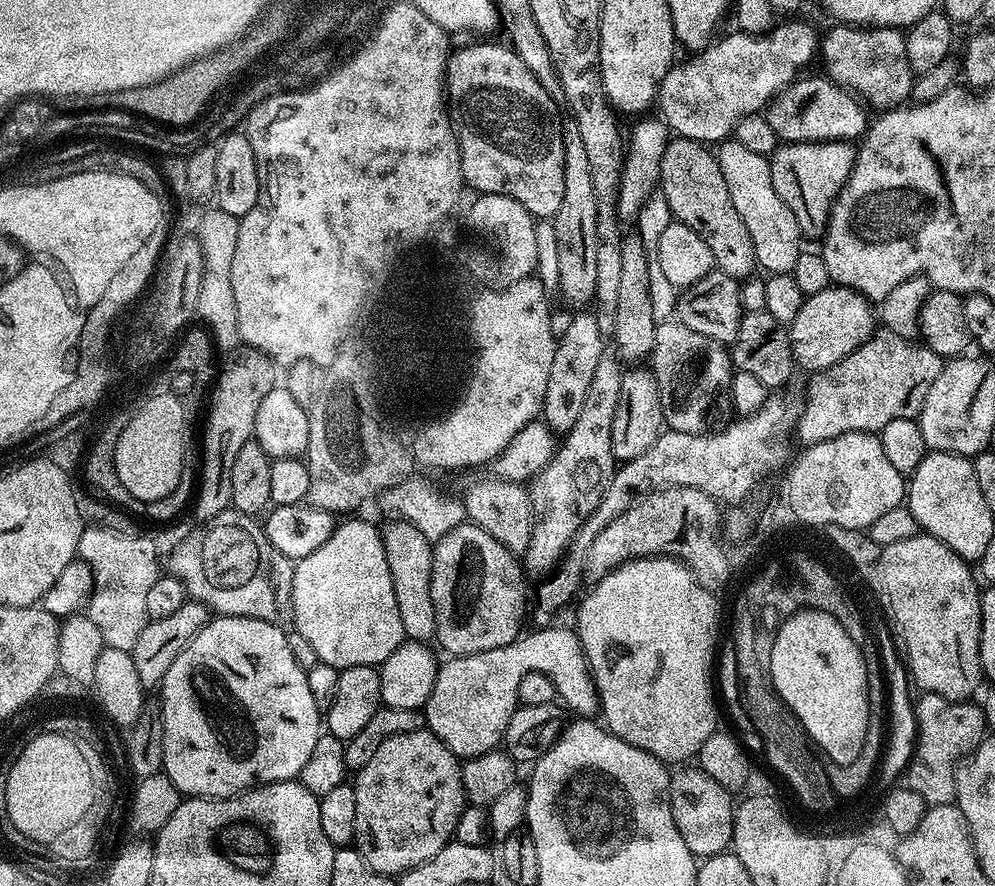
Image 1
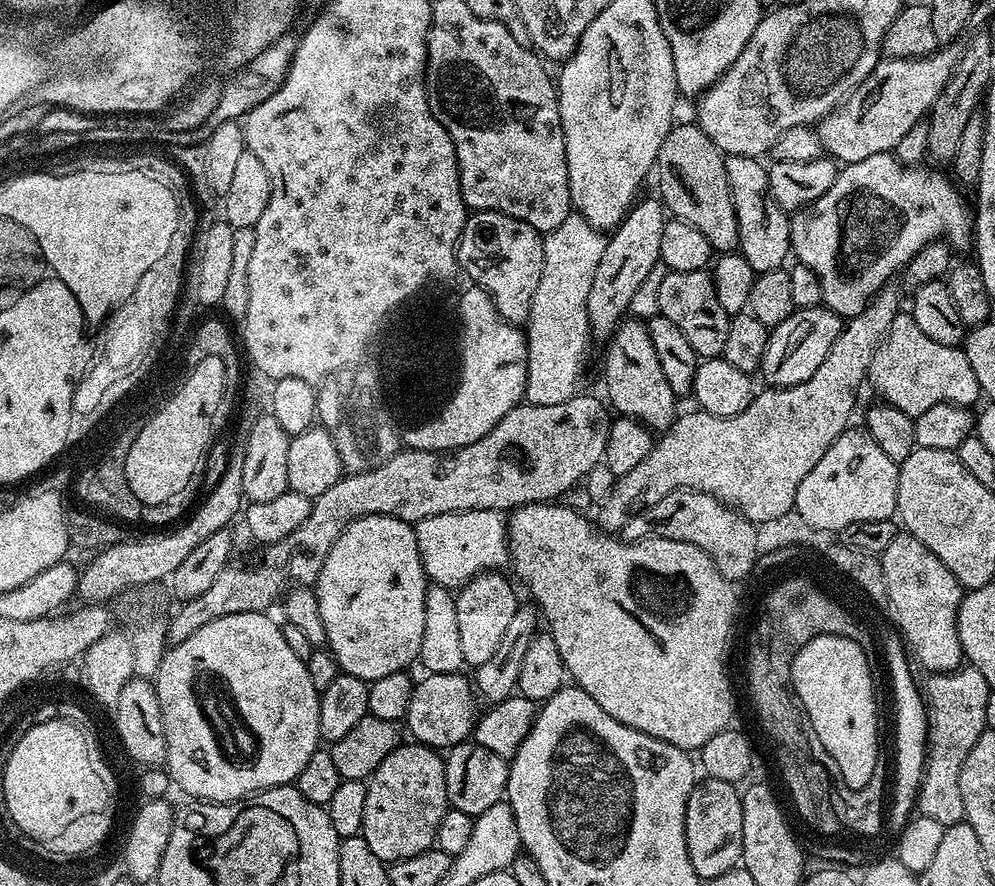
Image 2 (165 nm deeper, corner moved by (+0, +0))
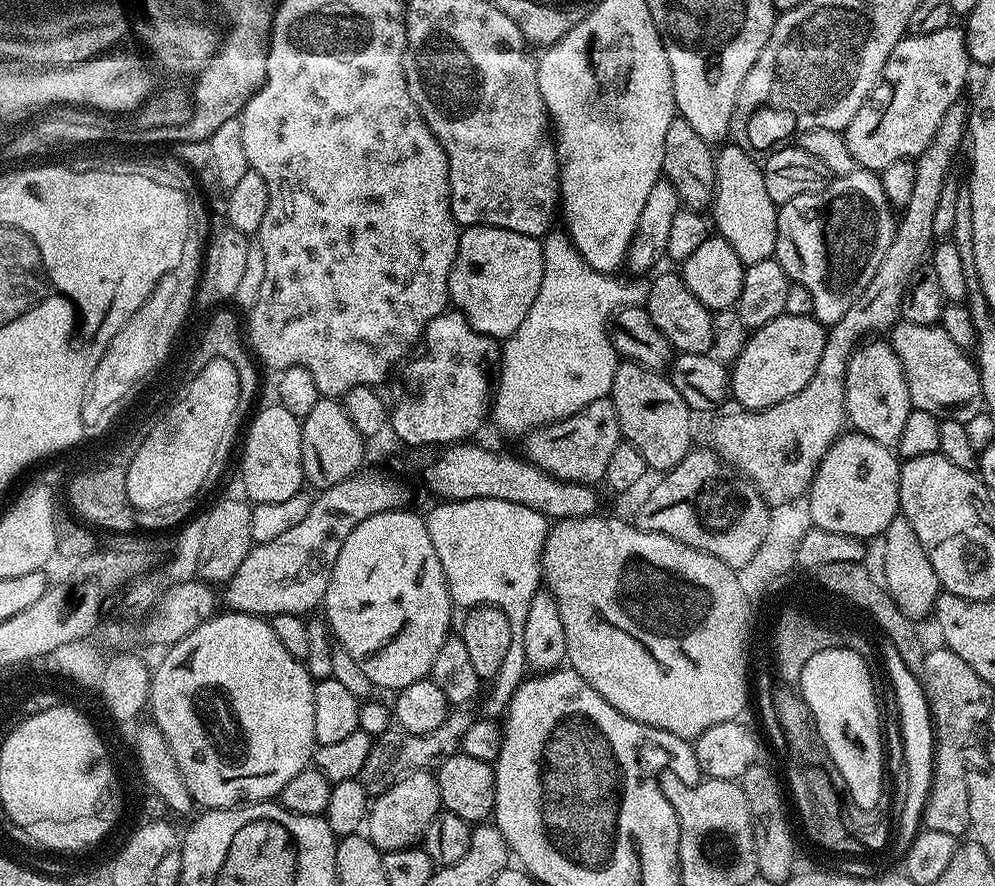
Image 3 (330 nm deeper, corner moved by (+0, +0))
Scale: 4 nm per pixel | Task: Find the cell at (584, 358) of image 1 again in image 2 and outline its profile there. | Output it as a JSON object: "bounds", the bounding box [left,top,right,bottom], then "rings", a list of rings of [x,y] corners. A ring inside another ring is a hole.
{"bounds":[586,198,666,337],"rings":[[[640,198],[607,237],[602,250],[602,262],[598,262],[598,270],[594,270],[594,282],[590,282],[590,298],[586,298],[588,326],[593,337],[611,337],[617,324],[625,319],[631,309],[634,294],[638,294],[642,282],[646,282],[646,274],[650,274],[650,270],[654,270],[654,266],[660,263],[665,219],[666,209],[659,199]]]}

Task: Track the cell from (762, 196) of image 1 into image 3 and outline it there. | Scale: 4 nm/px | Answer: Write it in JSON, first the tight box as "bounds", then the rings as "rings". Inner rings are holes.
{"bounds":[710,143,778,266],"rings":[[[725,143],[715,153],[716,190],[712,193],[710,220],[718,235],[730,242],[734,254],[738,254],[740,261],[747,266],[775,257],[778,205],[766,190],[764,170],[758,160],[756,164],[750,153],[743,152],[738,145],[732,143]]]}

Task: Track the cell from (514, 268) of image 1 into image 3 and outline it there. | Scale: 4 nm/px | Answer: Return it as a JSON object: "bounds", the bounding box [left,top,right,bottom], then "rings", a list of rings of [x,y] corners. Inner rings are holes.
{"bounds":[448,224,544,338],"rings":[[[476,224],[460,233],[454,266],[448,279],[448,299],[451,307],[468,319],[468,325],[475,332],[493,338],[507,338],[522,326],[526,314],[530,314],[530,306],[534,306],[534,298],[538,298],[538,286],[542,286],[543,269],[544,245],[537,237],[489,224]]]}

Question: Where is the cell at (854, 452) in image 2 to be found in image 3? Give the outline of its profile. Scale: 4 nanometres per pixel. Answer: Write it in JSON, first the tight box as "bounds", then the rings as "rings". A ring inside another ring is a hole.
{"bounds":[806,430,900,542],"rings":[[[848,430],[837,436],[806,493],[813,525],[865,542],[871,541],[871,536],[879,537],[900,512],[900,466],[889,445],[874,442],[866,434]]]}

